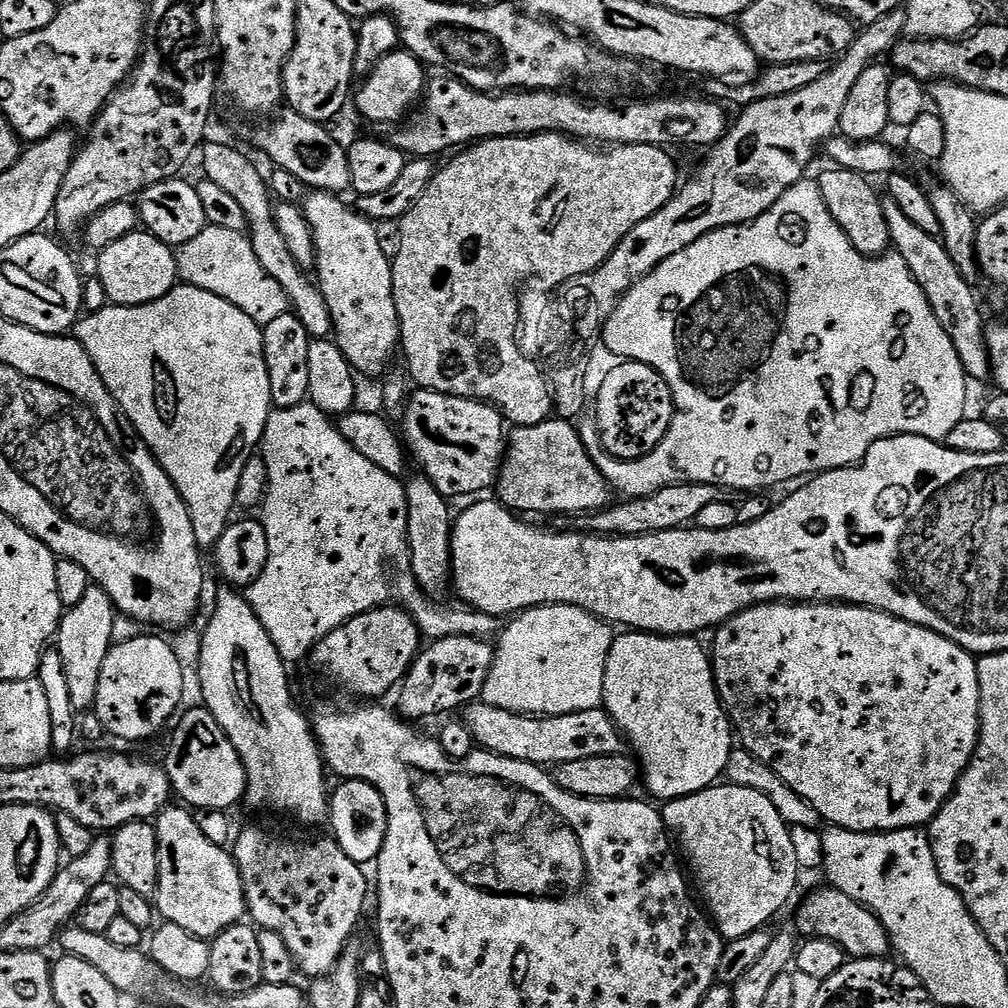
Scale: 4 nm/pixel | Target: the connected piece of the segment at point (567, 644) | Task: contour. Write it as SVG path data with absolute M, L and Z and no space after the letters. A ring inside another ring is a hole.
M544 604L519 613L505 624L500 641L494 644L496 657L486 678L483 703L529 716L561 716L603 705L606 662L614 639L613 629L605 621L578 606Z

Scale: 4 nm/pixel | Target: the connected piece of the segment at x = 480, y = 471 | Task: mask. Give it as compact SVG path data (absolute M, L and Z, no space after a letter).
M416 390L407 397L402 409L402 440L407 451L421 464L423 475L430 477L443 496L484 494L493 487L506 447L506 421L491 404L447 396L441 392Z

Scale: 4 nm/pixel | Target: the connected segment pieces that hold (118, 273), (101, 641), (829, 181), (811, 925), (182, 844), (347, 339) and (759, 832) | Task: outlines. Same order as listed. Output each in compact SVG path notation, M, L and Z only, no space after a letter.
M137 230L126 234L126 238L118 238L118 242L110 242L110 246L99 249L98 256L100 261L96 264L95 275L102 282L102 290L106 290L109 305L121 308L142 306L177 287L173 249L146 231Z
M93 586L86 590L86 595L82 597L82 602L78 602L78 606L67 609L60 618L60 630L54 644L62 654L62 666L66 670L66 687L70 689L70 702L74 702L77 713L89 711L96 703L98 678L102 662L106 662L106 654L113 645L112 631L117 614L106 590Z
M828 166L821 176L818 176L818 183L822 190L822 198L826 202L826 210L842 226L846 238L856 250L863 256L882 256L889 251L892 239L890 238L890 226L886 226L886 214L882 214L882 196L876 193L876 188L869 177L851 172L845 168Z
M823 886L812 892L804 900L796 924L805 933L805 937L821 936L830 942L838 942L849 957L862 960L878 960L889 955L890 941L888 931L882 922L865 904L859 904L854 898L842 894L836 888Z
M179 807L165 808L154 820L158 838L158 886L154 907L167 923L182 926L182 930L190 930L190 934L211 942L218 934L222 934L222 930L245 919L246 903L242 878L233 853L227 847L210 842L210 838L206 838L206 834L198 830L195 815L187 807Z
M312 190L307 193L303 201L304 217L310 222L316 247L314 276L318 281L320 293L324 295L326 306L330 310L332 336L347 358L352 371L361 377L380 375L383 377L389 371L387 368L392 355L395 352L397 355L400 348L400 323L392 293L392 261L386 258L386 254L382 254L376 224L356 211L351 203L343 204L340 200L343 199L335 192Z
M720 782L701 792L667 801L663 805L662 815L664 826L674 837L675 843L684 847L688 864L700 883L700 892L705 900L703 903L716 925L716 931L725 941L756 932L769 923L767 920L771 916L783 910L784 903L796 888L796 879L802 876L802 869L795 858L790 828L779 816L770 798L758 790Z

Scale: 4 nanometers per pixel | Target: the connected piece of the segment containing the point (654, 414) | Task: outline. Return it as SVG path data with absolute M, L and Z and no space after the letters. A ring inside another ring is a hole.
M625 360L617 364L603 378L596 394L596 436L616 460L636 460L651 453L665 437L675 412L673 394L652 367Z

